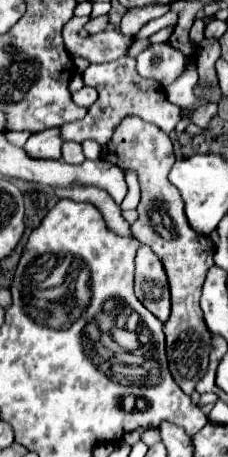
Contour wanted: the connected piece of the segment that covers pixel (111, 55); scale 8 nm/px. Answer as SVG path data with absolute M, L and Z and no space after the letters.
M76 19L66 23L62 35L64 35L64 45L66 45L68 53L72 57L82 57L90 63L114 61L114 59L122 57L128 51L130 43L132 43L130 37L113 30L105 30L82 39L82 37L78 37Z

